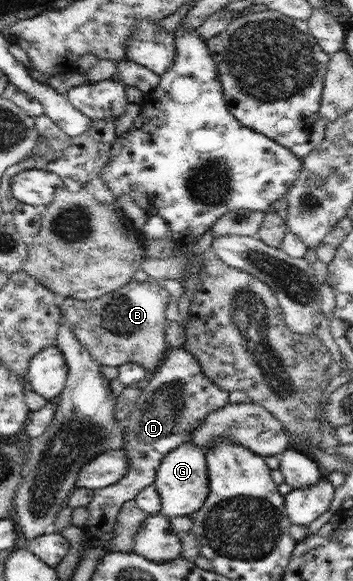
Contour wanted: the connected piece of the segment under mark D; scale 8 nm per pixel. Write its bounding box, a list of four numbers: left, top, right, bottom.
[81,346,230,555]

